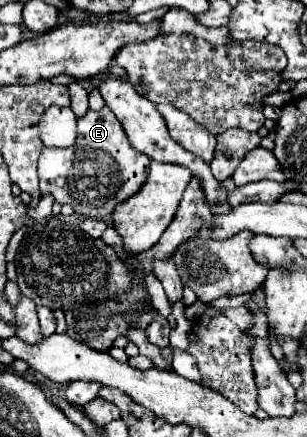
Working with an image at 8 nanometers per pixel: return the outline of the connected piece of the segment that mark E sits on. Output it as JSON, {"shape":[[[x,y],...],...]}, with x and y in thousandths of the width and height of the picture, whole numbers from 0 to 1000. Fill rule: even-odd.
{"shape":[[[339,245],[326,254],[287,254],[254,272],[254,323],[228,341],[150,336],[124,368],[130,437],[169,442],[202,469],[235,469],[267,497],[352,497],[391,460],[456,437],[489,387],[489,364],[436,346],[378,263]],[[300,373],[300,387],[280,378]],[[300,396],[306,405],[293,405]]]}

